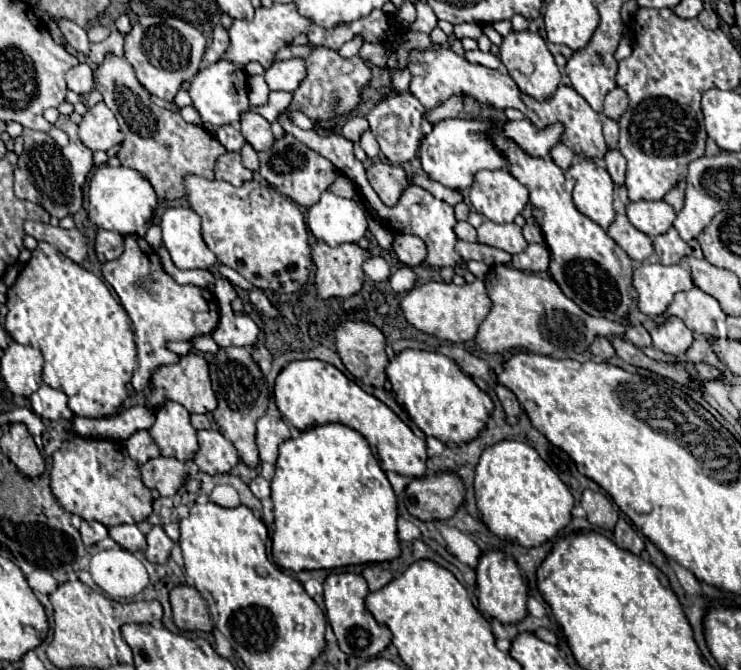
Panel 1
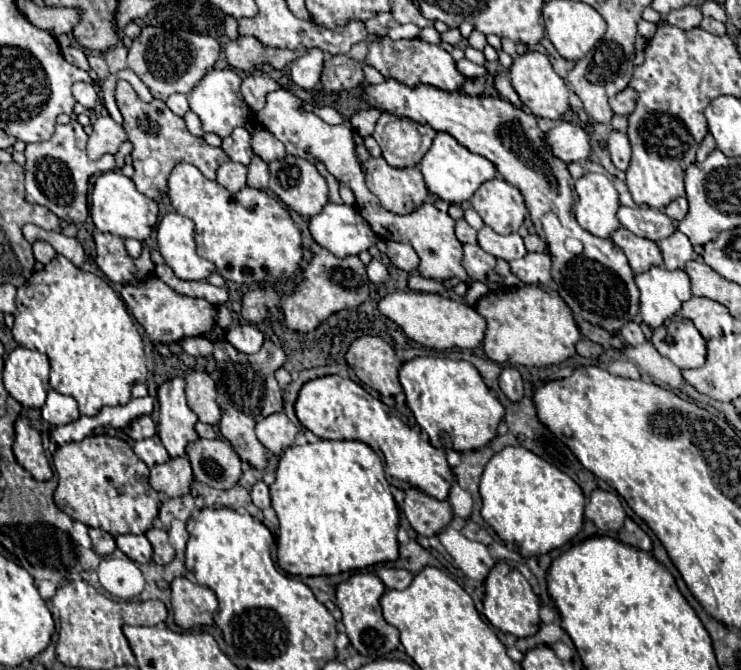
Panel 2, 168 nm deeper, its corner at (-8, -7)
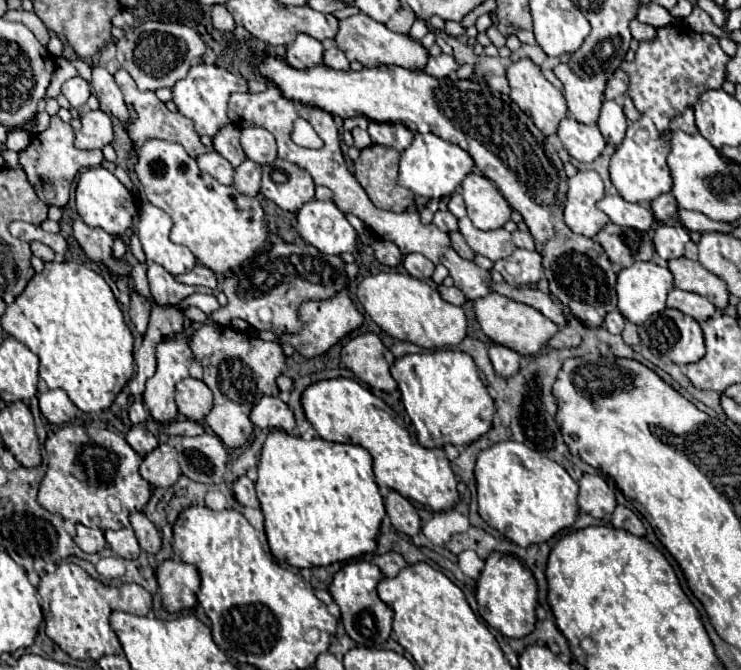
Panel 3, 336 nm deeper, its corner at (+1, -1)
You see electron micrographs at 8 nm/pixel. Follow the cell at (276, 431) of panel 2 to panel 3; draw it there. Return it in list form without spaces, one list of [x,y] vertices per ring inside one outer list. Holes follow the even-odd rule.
[[[263,396],[259,400],[259,404],[251,410],[251,422],[259,428],[277,428],[285,432],[293,432],[297,426],[289,406],[275,396]]]

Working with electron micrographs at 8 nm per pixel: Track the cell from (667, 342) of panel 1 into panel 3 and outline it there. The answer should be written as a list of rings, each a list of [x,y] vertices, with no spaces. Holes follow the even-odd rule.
[[[665,308],[659,314],[653,314],[645,324],[639,326],[639,336],[641,342],[655,354],[661,358],[671,360],[673,364],[691,364],[697,362],[705,356],[705,344],[703,344],[703,330],[697,324],[697,320],[693,320],[691,316],[675,310],[675,308]]]

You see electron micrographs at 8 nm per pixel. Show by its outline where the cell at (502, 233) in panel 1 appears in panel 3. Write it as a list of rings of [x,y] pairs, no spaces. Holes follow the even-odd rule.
[[[461,218],[459,220],[459,232],[463,234],[465,242],[471,246],[473,252],[477,252],[477,254],[481,254],[493,262],[507,258],[515,250],[511,234],[505,228],[483,232],[483,230],[475,228],[469,218]]]

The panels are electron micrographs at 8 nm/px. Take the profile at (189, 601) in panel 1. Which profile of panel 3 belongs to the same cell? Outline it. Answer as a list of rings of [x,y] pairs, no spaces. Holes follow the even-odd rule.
[[[169,558],[157,566],[155,576],[167,612],[181,612],[197,604],[201,582],[193,564]]]

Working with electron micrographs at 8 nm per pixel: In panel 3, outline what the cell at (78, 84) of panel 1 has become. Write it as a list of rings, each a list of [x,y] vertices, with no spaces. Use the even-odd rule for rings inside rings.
[[[75,76],[75,78],[69,78],[67,82],[63,82],[63,96],[69,100],[69,104],[73,108],[85,106],[89,94],[91,94],[89,82],[83,80],[81,76]]]

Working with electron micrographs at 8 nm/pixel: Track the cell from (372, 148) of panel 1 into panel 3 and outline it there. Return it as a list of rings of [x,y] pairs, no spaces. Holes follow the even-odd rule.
[[[353,128],[351,132],[353,132],[353,138],[355,138],[355,148],[363,150],[363,148],[367,148],[367,146],[371,146],[371,144],[373,144],[373,142],[371,142],[371,138],[369,138],[369,134],[367,134],[367,130]]]

